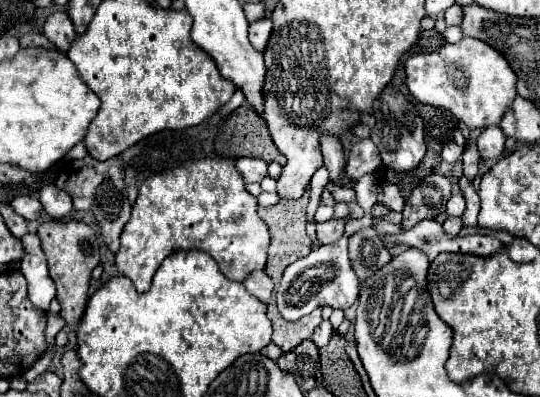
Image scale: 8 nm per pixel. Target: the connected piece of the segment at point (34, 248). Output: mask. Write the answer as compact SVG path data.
M25 234L21 242L25 248L25 258L21 260L21 272L29 282L29 298L37 308L49 312L49 304L55 298L55 284L49 276L41 242L35 234Z

